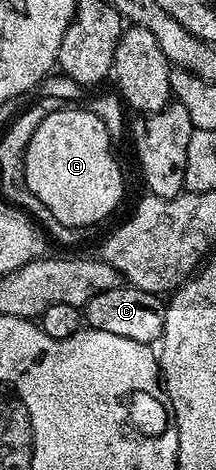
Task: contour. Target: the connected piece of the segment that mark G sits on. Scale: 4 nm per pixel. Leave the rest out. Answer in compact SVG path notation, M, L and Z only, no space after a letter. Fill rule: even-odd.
M65 106L58 111L49 111L46 121L34 129L34 137L30 137L30 145L24 158L24 176L26 185L62 225L73 229L88 227L91 223L100 223L120 203L124 195L124 175L120 172L120 163L112 156L114 141L108 136L106 125L94 117L90 109L79 111L76 107Z

